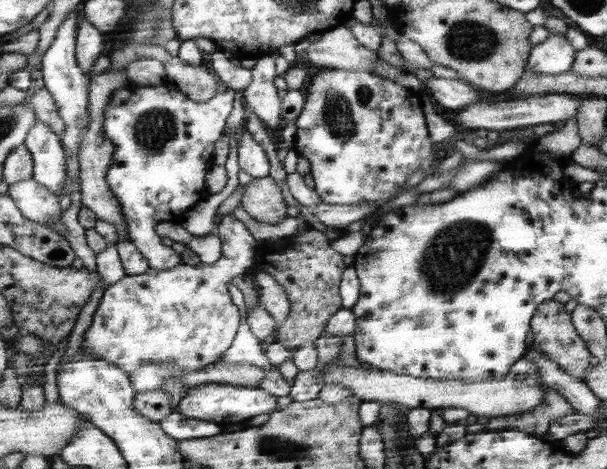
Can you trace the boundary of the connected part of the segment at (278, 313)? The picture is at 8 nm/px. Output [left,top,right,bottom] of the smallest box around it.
[252,272,290,351]

